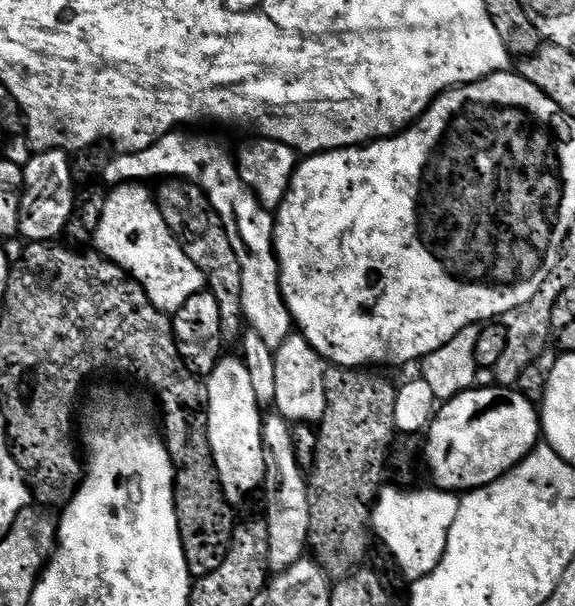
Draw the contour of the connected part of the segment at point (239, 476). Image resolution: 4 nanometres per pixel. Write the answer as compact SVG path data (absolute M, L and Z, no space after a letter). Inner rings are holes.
M222 357L207 376L209 389L209 444L219 473L219 481L230 503L240 505L265 481L265 458L261 425L263 408L255 397L244 358Z

